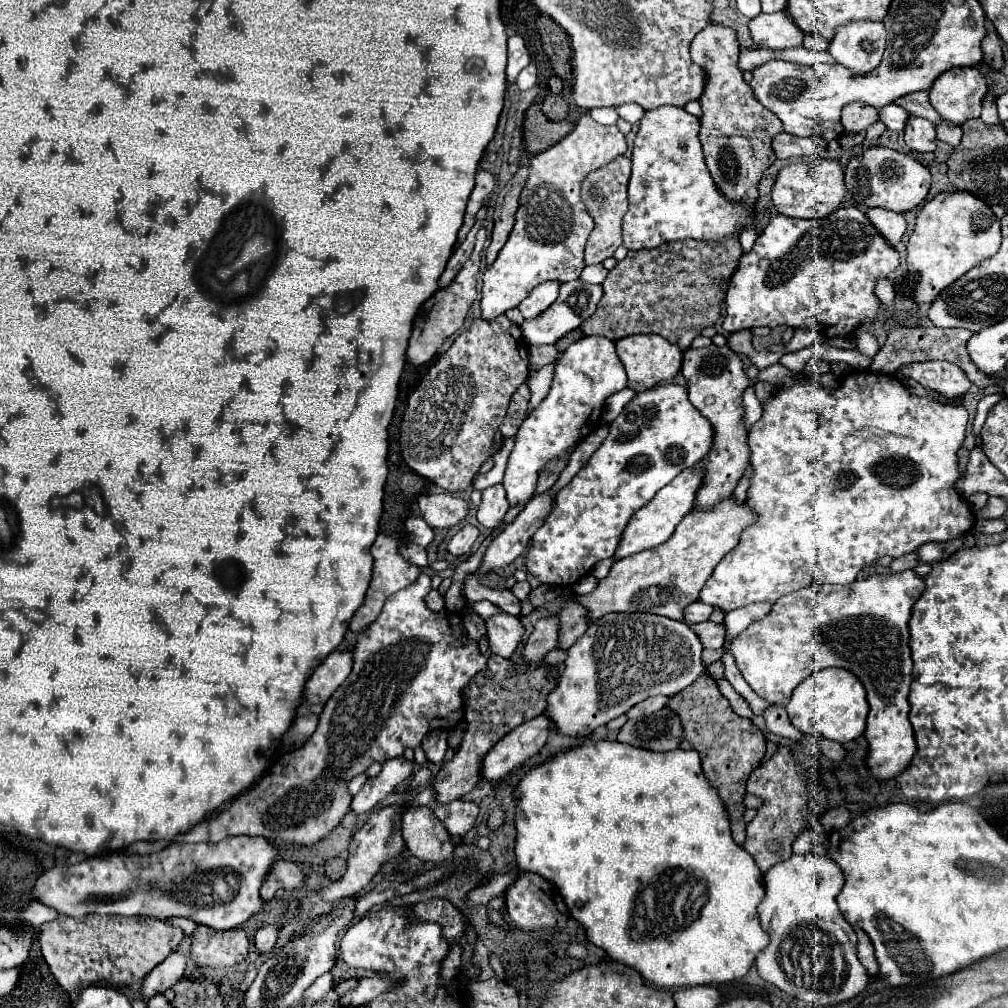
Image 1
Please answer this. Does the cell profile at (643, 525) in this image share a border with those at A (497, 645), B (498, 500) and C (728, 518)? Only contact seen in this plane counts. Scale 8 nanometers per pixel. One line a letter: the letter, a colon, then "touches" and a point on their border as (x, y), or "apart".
A: apart
B: apart
C: touches (661, 542)

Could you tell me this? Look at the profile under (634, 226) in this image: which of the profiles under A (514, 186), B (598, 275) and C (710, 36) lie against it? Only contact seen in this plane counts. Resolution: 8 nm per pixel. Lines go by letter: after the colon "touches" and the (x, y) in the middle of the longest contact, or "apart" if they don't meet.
A: apart
B: apart
C: touches (710, 173)

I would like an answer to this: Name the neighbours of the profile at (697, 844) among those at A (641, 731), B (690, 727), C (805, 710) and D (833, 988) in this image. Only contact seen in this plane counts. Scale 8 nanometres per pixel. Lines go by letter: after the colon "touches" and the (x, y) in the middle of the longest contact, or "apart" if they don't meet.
A: touches (644, 748)
B: touches (713, 787)
C: apart
D: touches (760, 921)

